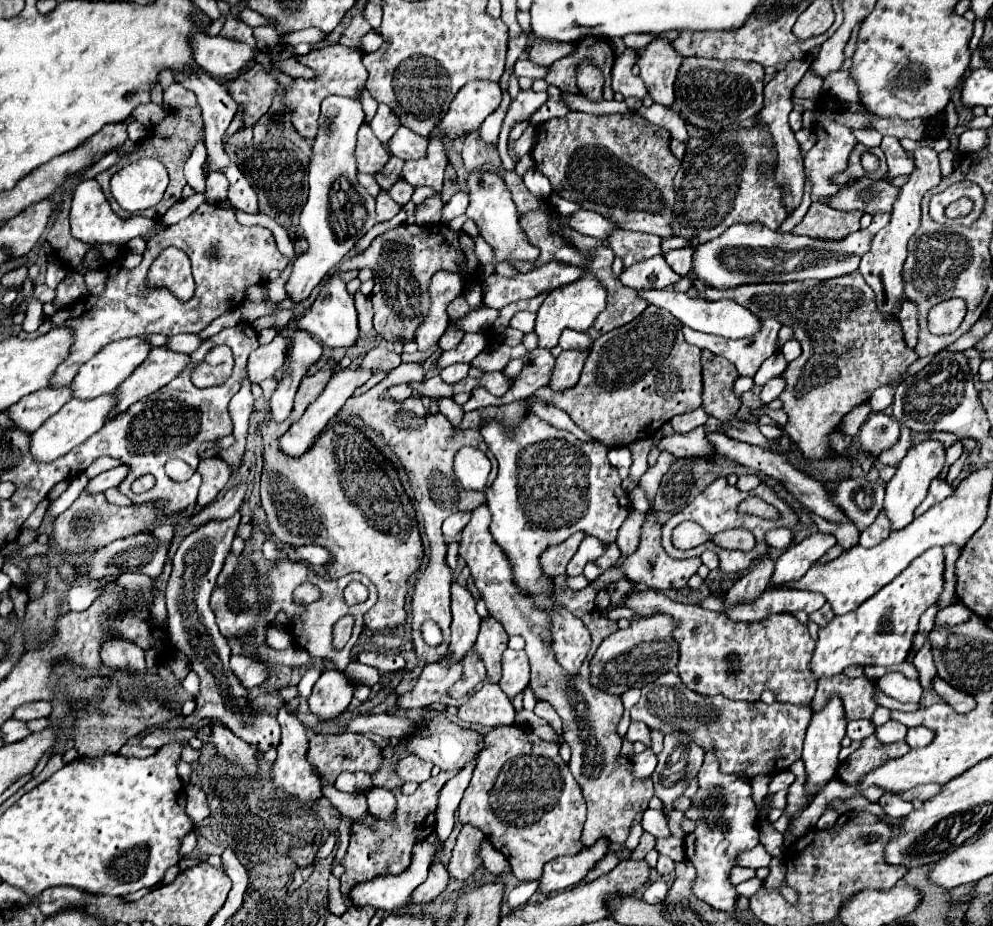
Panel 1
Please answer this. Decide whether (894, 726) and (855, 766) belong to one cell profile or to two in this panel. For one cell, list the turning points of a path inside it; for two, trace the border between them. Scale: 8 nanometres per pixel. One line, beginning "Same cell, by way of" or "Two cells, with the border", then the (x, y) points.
Two cells, with the border (875, 734), (875, 736), (880, 741), (882, 741), (882, 743), (888, 744), (905, 740)

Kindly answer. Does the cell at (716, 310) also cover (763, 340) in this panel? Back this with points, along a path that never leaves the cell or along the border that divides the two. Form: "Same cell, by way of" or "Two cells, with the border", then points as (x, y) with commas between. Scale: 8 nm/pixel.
Two cells, with the border (685, 326), (702, 333), (709, 333), (728, 339), (743, 339), (744, 337), (751, 337), (754, 333), (758, 332), (760, 328), (759, 318)

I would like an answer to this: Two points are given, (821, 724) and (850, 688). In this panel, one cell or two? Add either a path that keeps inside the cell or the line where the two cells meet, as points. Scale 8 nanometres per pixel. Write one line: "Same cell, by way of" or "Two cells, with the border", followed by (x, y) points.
Two cells, with the border (813, 711), (820, 710), (821, 706), (824, 706), (833, 694), (839, 693), (843, 699), (845, 714), (849, 722)

